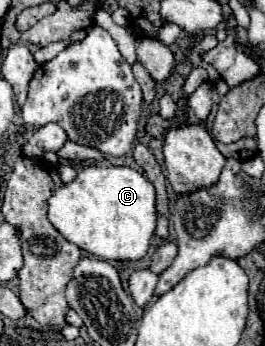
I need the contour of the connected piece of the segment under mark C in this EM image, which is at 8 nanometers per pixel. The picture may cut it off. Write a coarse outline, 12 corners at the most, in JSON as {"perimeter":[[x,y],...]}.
{"perimeter":[[88,166],[48,202],[50,224],[102,260],[140,260],[154,186]]}

